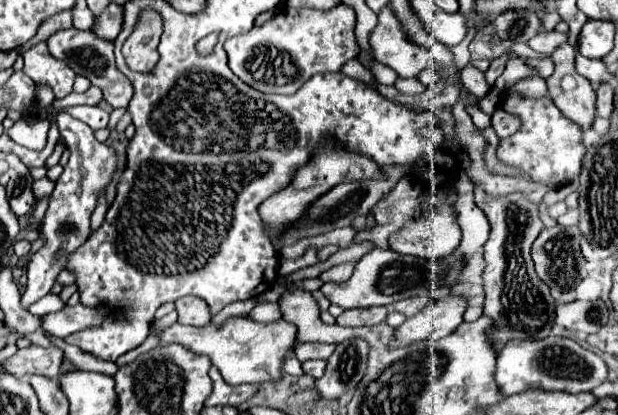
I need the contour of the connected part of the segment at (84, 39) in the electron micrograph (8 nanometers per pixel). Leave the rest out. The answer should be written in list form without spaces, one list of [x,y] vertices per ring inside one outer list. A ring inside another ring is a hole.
[[[59,30],[55,34],[49,36],[47,40],[49,44],[49,52],[53,58],[57,60],[65,60],[69,68],[73,68],[75,74],[81,74],[85,78],[91,80],[93,86],[101,88],[105,94],[105,100],[113,106],[113,108],[127,108],[131,96],[133,96],[133,88],[129,84],[129,80],[117,70],[115,66],[115,56],[113,56],[113,42],[103,40],[99,36],[95,36],[91,30]]]

